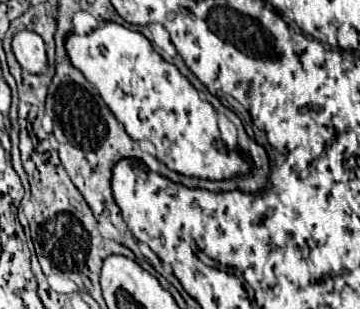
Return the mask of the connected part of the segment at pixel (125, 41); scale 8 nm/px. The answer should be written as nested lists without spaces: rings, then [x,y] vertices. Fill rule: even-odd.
[[[102,22],[96,30],[92,30],[90,34],[84,34],[84,36],[80,36],[80,34],[76,34],[76,32],[70,32],[68,36],[66,36],[66,40],[64,40],[64,46],[66,46],[66,54],[68,54],[68,58],[70,58],[70,62],[72,62],[72,66],[74,68],[78,68],[82,74],[84,74],[84,78],[98,90],[98,94],[102,96],[102,100],[106,102],[106,106],[110,108],[110,112],[124,124],[124,128],[126,128],[126,132],[134,138],[134,140],[150,140],[154,146],[156,146],[156,156],[158,156],[158,160],[162,160],[170,170],[176,170],[176,172],[180,172],[180,174],[186,174],[186,176],[196,176],[196,178],[208,178],[208,180],[222,180],[222,178],[232,178],[232,176],[236,176],[236,174],[246,174],[248,170],[250,170],[250,162],[248,160],[244,160],[238,152],[228,152],[226,148],[224,148],[224,144],[222,144],[222,140],[220,140],[220,148],[218,148],[218,114],[216,114],[216,110],[212,108],[212,104],[210,102],[206,102],[206,100],[200,100],[200,96],[198,96],[198,92],[196,92],[196,88],[178,72],[178,68],[174,66],[174,64],[168,64],[154,48],[152,48],[152,44],[150,44],[150,40],[144,36],[144,34],[140,34],[140,32],[134,32],[134,30],[128,30],[128,28],[124,28],[124,26],[120,26],[120,24],[116,24],[116,22]]]

